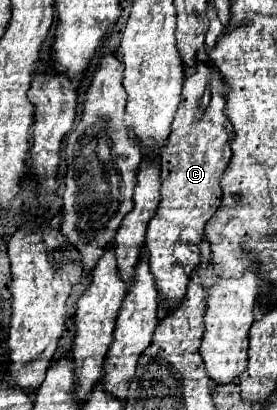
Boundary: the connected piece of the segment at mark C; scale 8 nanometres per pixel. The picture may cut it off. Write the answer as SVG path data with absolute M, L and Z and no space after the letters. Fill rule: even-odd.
M195 62L193 66L187 66L181 104L175 112L167 144L159 150L161 202L157 214L149 222L145 246L149 250L149 266L157 282L159 298L165 300L167 308L175 306L185 296L189 276L199 266L199 248L195 246L203 240L205 222L221 204L221 176L231 160L231 148L227 144L233 136L233 126L225 116L227 88L227 82L213 64ZM205 90L211 92L211 102L207 110L203 110L203 116L197 118L199 100Z

